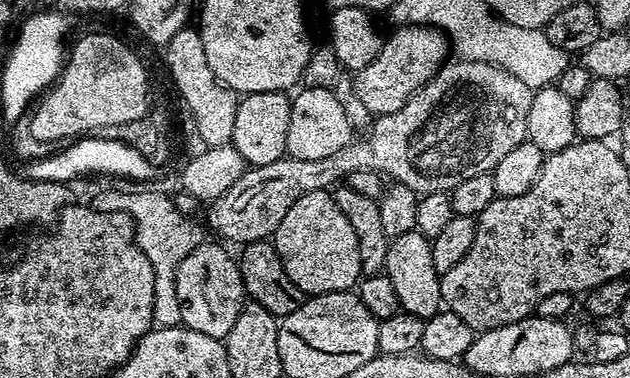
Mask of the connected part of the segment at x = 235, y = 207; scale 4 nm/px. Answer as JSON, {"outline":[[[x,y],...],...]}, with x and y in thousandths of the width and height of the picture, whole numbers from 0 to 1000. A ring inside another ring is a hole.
{"outline":[[[710,161],[638,286],[629,296],[598,304],[586,341],[576,352],[583,354],[576,365],[563,362],[546,392],[540,392],[540,402],[527,402],[527,413],[514,413],[508,423],[476,423],[456,413],[432,423],[432,434],[395,442],[381,466],[381,476],[375,476],[375,487],[356,508],[356,519],[341,524],[325,548],[325,595],[333,595],[349,627],[360,630],[352,632],[360,643],[414,640],[435,622],[444,582],[451,582],[451,561],[457,561],[457,550],[463,550],[476,519],[489,519],[489,508],[503,503],[522,505],[565,450],[595,447],[614,474],[654,497],[663,519],[700,503],[711,508],[730,487],[730,476],[743,476],[743,466],[779,458],[784,439],[794,434],[806,402],[813,402],[813,392],[837,373],[838,286],[844,286],[848,241],[838,222],[832,222],[832,212],[813,201],[813,190],[792,175],[773,164],[725,161]]]}

